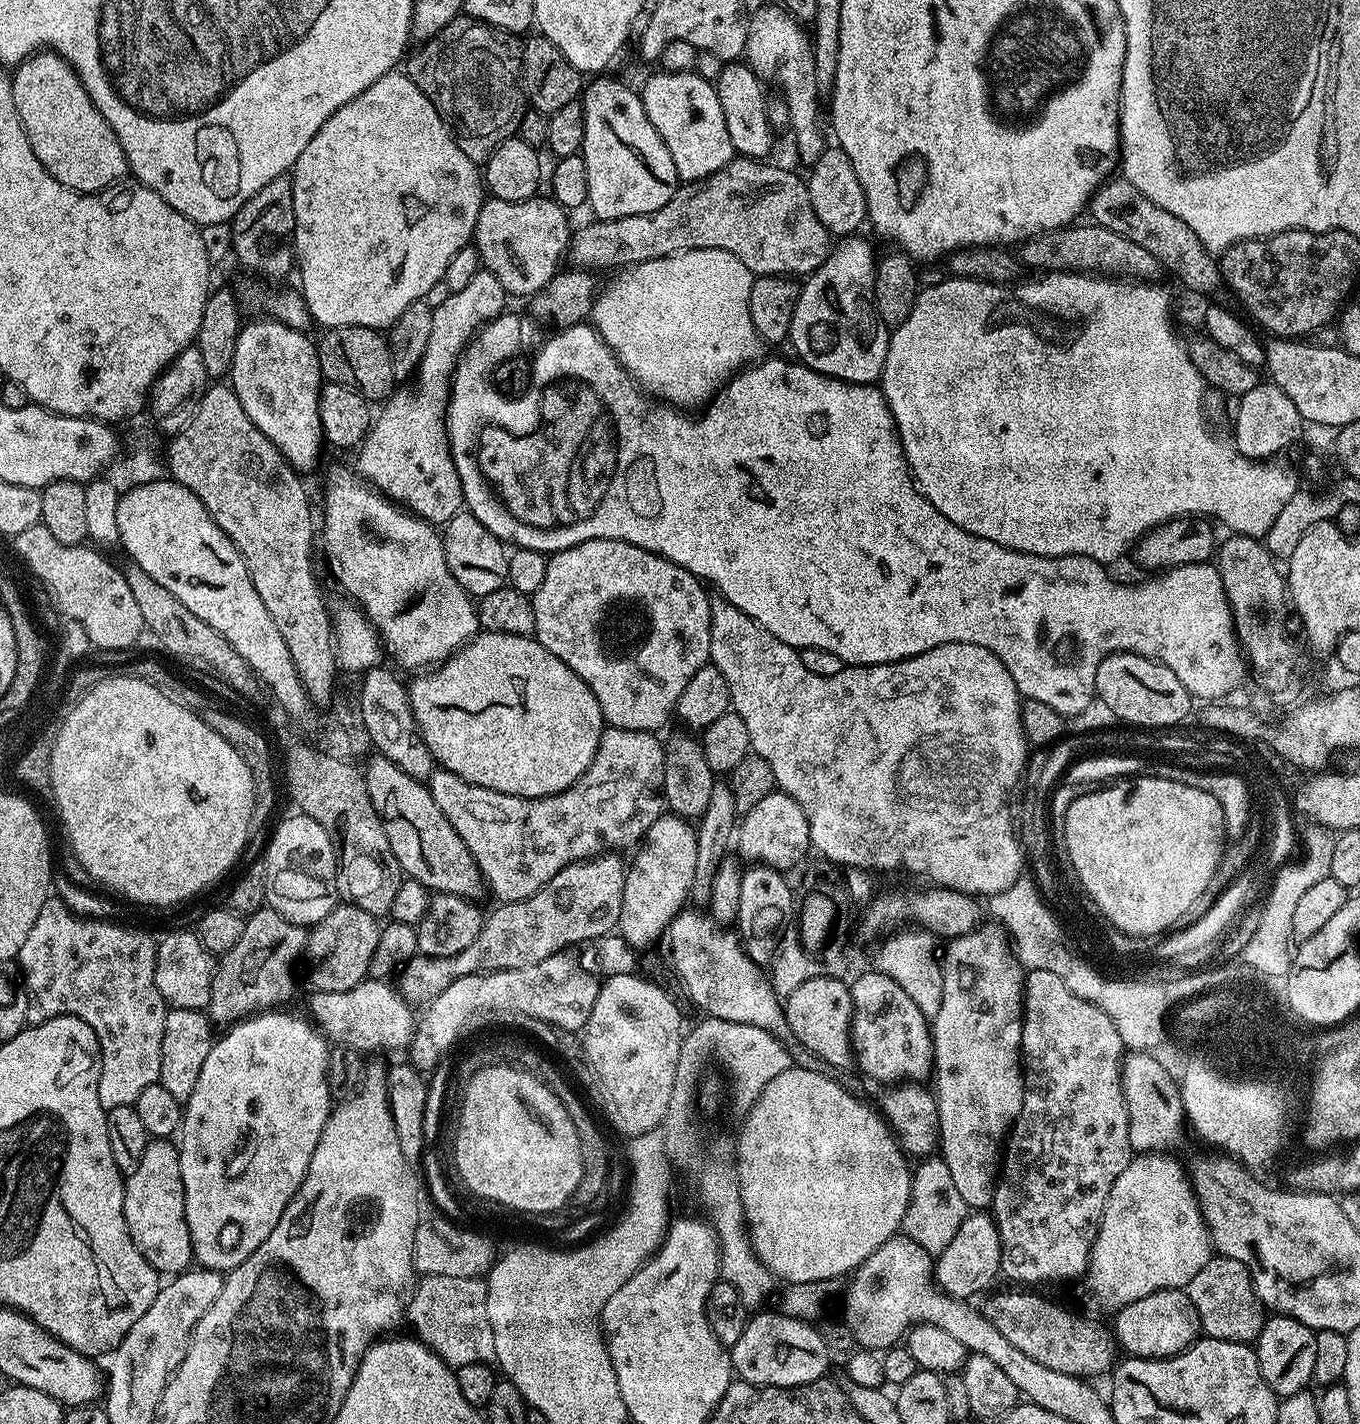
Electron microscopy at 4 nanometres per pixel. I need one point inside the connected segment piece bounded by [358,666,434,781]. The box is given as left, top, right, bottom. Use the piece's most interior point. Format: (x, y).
(384, 701)

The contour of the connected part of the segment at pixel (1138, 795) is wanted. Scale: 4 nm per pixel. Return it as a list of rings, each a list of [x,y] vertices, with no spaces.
[[[1137,775],[1135,778],[1124,778],[1111,786],[1100,786],[1095,790],[1085,791],[1077,795],[1065,816],[1065,844],[1070,859],[1077,871],[1081,886],[1094,898],[1101,917],[1125,934],[1135,938],[1167,933],[1167,928],[1176,926],[1182,914],[1190,910],[1213,877],[1215,868],[1219,864],[1225,842],[1224,819],[1222,806],[1218,806],[1218,798],[1214,794],[1206,794],[1206,790],[1194,790],[1194,786],[1182,786],[1182,782],[1170,782],[1159,776]]]

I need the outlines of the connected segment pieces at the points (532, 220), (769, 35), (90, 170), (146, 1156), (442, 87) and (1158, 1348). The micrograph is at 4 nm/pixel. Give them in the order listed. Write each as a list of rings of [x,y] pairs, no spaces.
[[[537,194],[522,202],[485,199],[478,214],[474,247],[480,255],[481,265],[494,274],[498,282],[502,282],[509,297],[530,298],[561,271],[573,233],[573,229],[568,228],[567,215],[569,213],[564,206],[547,195],[544,197],[544,194]]]
[[[768,4],[748,16],[748,33],[743,59],[761,81],[773,80],[781,88],[782,99],[789,108],[788,124],[796,131],[796,144],[800,147],[800,160],[804,166],[818,162],[824,153],[826,141],[820,129],[820,104],[816,101],[816,67],[809,37],[801,21],[783,7]]]
[[[51,50],[33,53],[11,75],[11,98],[35,157],[60,185],[92,195],[119,183],[129,173],[117,135],[99,114],[76,71]]]
[[[168,1138],[149,1139],[146,1150],[133,1172],[127,1173],[124,1181],[124,1213],[130,1238],[138,1246],[138,1254],[150,1262],[161,1274],[179,1274],[193,1267],[190,1226],[186,1222],[186,1198],[182,1186],[182,1166],[179,1147]]]
[[[457,18],[450,21],[439,34],[423,41],[417,47],[420,49],[416,53],[413,51],[406,60],[406,75],[416,83],[418,90],[422,90],[422,94],[426,94],[426,98],[430,98],[440,115],[450,121],[462,154],[477,162],[487,161],[489,152],[519,133],[526,111],[526,101],[517,73],[513,65],[512,68],[508,65],[508,52],[499,38],[493,29],[478,20]]]
[[[1163,1288],[1154,1294],[1146,1294],[1146,1298],[1124,1305],[1115,1316],[1114,1336],[1119,1347],[1142,1360],[1164,1360],[1168,1356],[1177,1356],[1196,1343],[1202,1332],[1198,1310],[1194,1310],[1187,1291],[1178,1288]]]

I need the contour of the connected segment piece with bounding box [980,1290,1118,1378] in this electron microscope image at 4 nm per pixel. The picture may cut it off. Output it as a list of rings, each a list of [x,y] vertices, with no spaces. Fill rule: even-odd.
[[[1028,1290],[1000,1292],[988,1297],[980,1311],[1001,1334],[1013,1343],[1022,1354],[1029,1355],[1034,1362],[1059,1370],[1062,1374],[1093,1378],[1107,1375],[1115,1365],[1117,1345],[1111,1333],[1098,1323],[1077,1316],[1076,1313]]]

